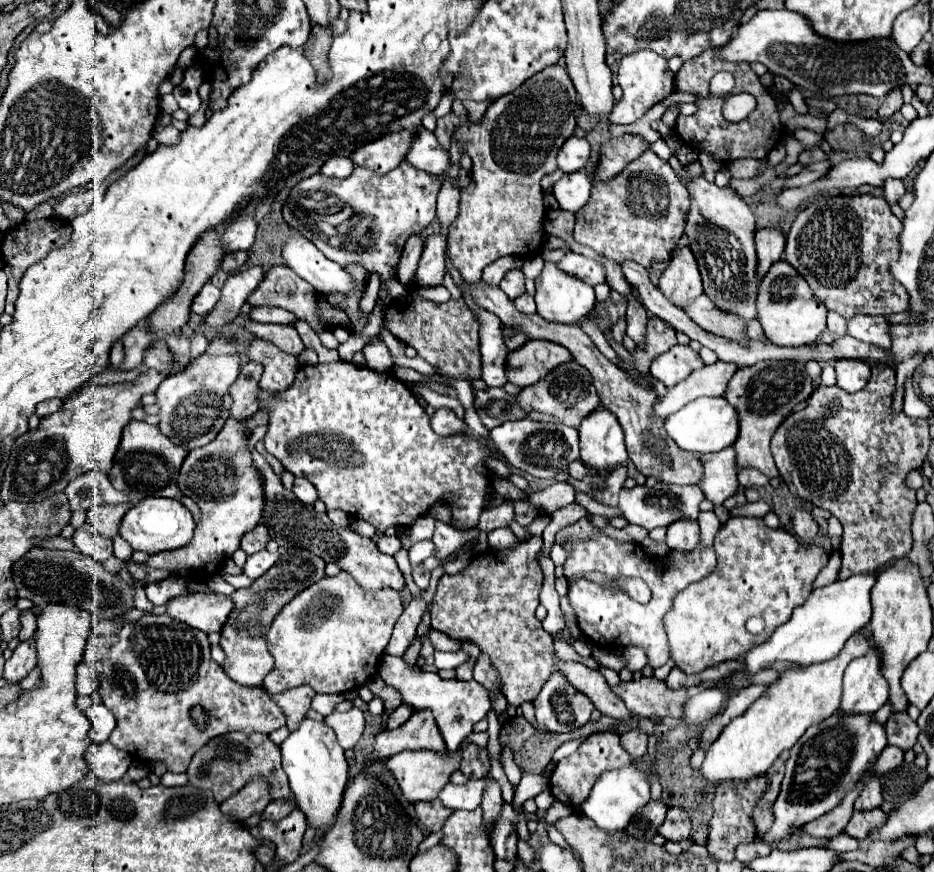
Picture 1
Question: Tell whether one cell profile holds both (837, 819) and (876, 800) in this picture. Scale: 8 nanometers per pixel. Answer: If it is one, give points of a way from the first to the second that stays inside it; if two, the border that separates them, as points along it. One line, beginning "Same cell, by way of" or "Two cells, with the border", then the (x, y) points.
Two cells, with the border (855, 811), (853, 809), (854, 802), (860, 797), (862, 790), (865, 788), (865, 783), (870, 776)

